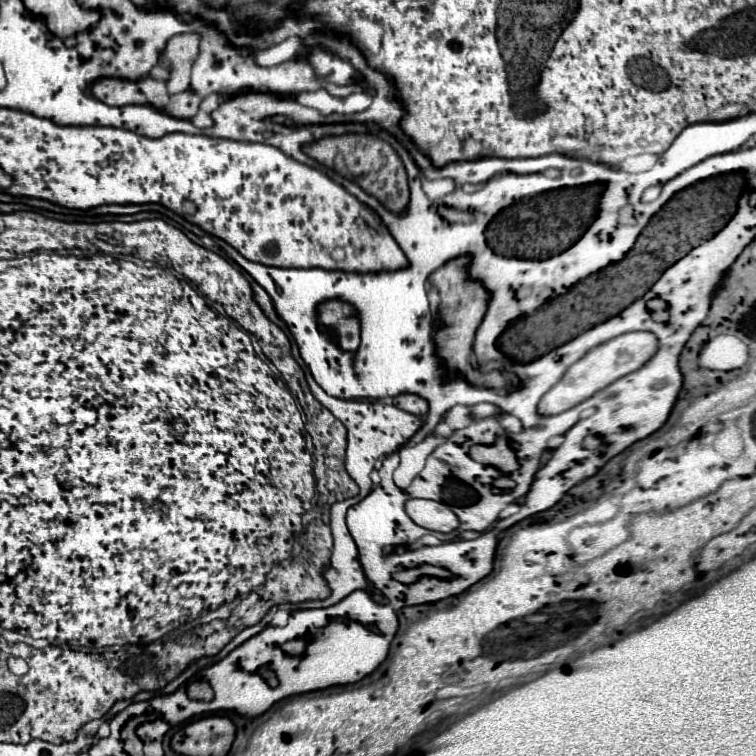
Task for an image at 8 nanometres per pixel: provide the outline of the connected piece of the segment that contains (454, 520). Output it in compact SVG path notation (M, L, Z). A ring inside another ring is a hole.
M408 499L406 513L416 525L428 531L436 531L436 533L452 533L460 525L458 517L450 511L450 507L438 501Z

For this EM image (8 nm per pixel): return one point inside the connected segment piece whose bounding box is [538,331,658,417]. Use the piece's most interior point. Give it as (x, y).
(622, 355)

